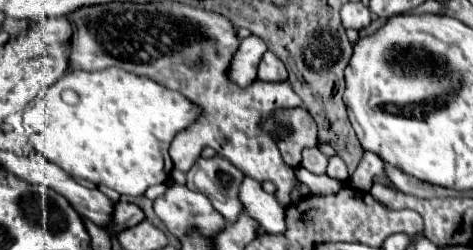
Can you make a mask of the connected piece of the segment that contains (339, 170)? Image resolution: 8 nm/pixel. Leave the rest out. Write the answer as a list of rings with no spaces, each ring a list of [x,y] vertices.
[[[331,157],[329,159],[329,167],[327,167],[327,175],[329,177],[333,177],[333,179],[339,179],[341,183],[345,183],[347,179],[349,179],[349,175],[347,175],[347,165],[343,163],[343,159],[341,157]]]

